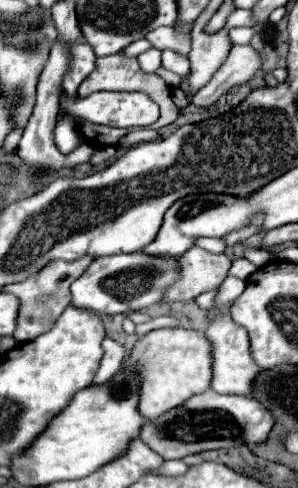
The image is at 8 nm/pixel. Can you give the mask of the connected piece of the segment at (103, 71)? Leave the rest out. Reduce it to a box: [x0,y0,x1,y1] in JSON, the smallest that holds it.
[78,54,178,131]

